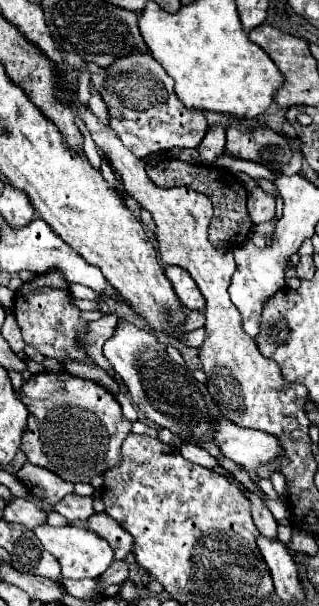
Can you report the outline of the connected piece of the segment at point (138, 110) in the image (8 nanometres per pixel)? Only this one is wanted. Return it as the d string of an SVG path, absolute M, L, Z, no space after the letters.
M129 52L107 68L95 68L91 72L91 84L107 104L109 126L137 158L171 148L197 148L209 128L205 114L185 108L175 96L171 76L145 52Z

